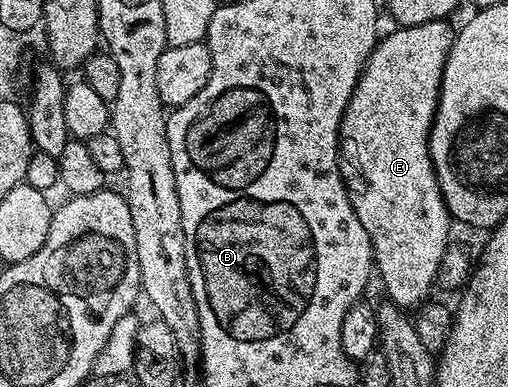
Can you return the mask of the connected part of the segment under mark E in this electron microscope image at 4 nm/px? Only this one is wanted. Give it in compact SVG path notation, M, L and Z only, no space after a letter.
M443 19L426 21L426 25L399 26L396 31L383 36L364 63L364 72L360 75L358 85L346 105L346 113L340 122L340 175L344 179L344 187L348 191L350 205L354 209L354 213L358 213L358 221L362 221L362 229L366 229L366 233L372 242L374 267L378 272L378 279L380 275L381 281L384 282L384 291L388 294L385 296L401 309L409 309L408 307L412 307L411 309L419 308L431 296L428 294L434 291L438 265L442 261L445 249L450 246L448 234L451 233L452 227L454 228L454 220L448 213L448 206L442 197L440 186L436 180L436 170L432 164L430 145L428 144L428 138L432 132L432 118L436 116L436 103L440 99L442 73L454 38L454 27L451 27L450 24L451 22Z

